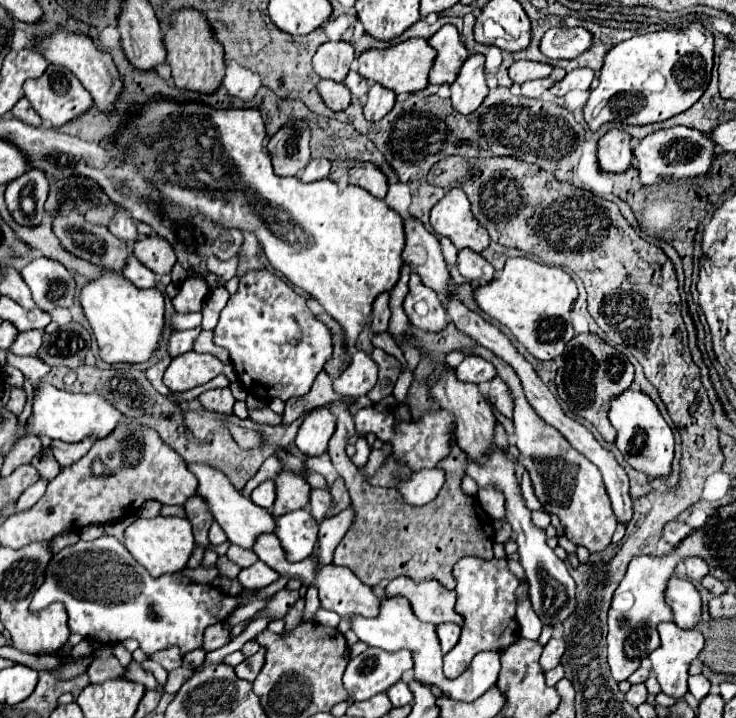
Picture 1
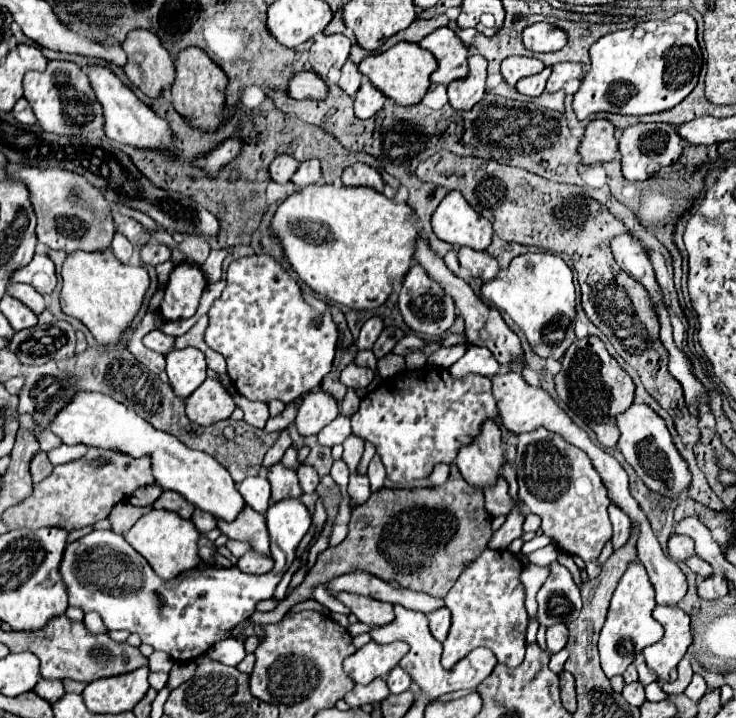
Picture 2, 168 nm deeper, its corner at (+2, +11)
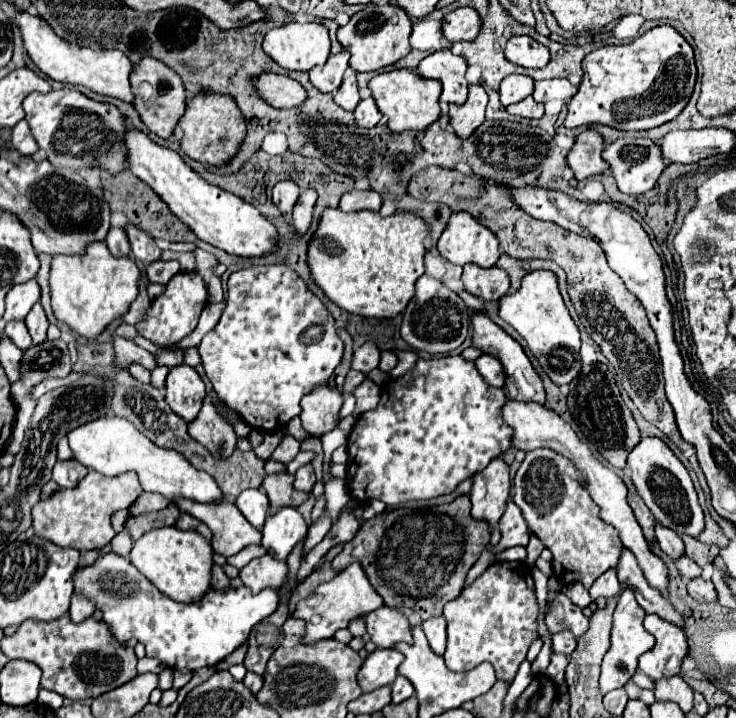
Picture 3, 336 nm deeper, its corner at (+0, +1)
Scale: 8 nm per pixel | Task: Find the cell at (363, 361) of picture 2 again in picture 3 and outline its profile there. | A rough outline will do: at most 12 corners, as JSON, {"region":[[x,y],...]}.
{"region":[[348,371],[344,393],[352,393],[366,379],[360,371]]}

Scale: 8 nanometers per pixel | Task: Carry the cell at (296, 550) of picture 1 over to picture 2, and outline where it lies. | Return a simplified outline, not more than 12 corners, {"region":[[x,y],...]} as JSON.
{"region":[[268,507],[266,575],[162,581],[114,531],[70,543],[70,605],[174,661],[204,655],[272,599],[312,517]]}

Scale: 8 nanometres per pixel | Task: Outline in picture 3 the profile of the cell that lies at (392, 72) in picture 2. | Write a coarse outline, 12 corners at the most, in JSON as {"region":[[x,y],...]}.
{"region":[[392,69],[368,87],[394,133],[440,117],[442,83]]}

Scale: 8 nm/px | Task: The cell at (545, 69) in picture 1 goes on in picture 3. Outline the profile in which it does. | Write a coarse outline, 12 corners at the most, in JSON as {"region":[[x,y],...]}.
{"region":[[508,75],[500,83],[504,107],[532,95],[534,81],[526,75]]}

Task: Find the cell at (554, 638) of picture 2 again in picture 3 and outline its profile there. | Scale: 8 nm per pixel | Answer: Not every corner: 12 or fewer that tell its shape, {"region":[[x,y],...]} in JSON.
{"region":[[570,631],[552,635],[554,653],[570,655],[576,637]]}

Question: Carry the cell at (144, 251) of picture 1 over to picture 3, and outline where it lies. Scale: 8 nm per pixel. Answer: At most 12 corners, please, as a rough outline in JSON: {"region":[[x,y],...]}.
{"region":[[178,261],[146,267],[150,283],[168,283],[180,271]]}

